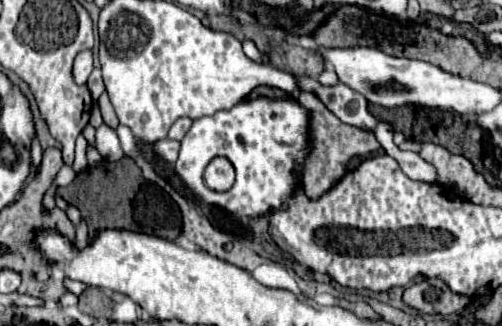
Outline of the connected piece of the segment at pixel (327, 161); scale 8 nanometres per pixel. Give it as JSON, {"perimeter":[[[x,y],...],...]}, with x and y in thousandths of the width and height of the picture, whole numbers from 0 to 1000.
{"perimeter":[[[645,325],[637,344],[618,344],[618,429],[622,429],[622,466],[610,491],[610,528],[606,528],[606,589],[618,613],[641,607],[641,595],[649,595],[689,540],[697,485],[733,479],[757,454],[741,405],[725,405],[697,380],[677,374]]]}

